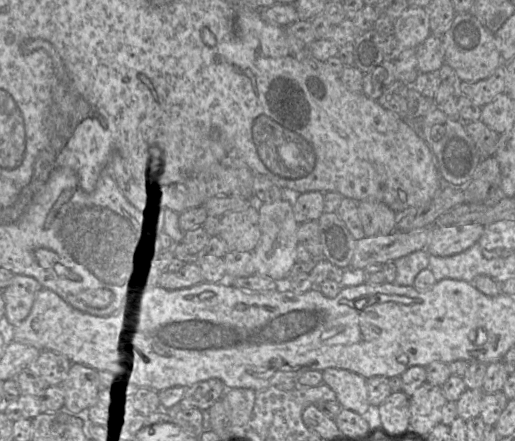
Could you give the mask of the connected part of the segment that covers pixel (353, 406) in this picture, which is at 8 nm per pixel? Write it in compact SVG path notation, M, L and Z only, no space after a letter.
M328 368L322 373L323 383L335 392L336 401L342 408L359 415L370 415L373 408L368 400L366 379L340 368Z

